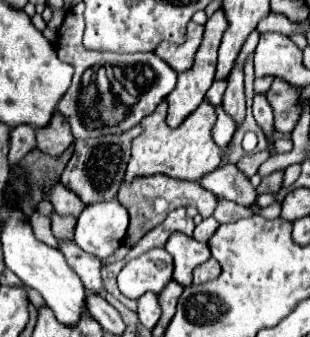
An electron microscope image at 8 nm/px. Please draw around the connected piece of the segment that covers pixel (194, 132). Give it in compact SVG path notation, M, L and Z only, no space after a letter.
M164 98L160 102L160 108L156 108L152 116L140 120L142 132L132 140L132 158L128 162L128 170L124 176L126 182L130 182L136 176L150 176L158 172L168 174L172 178L194 182L200 176L212 172L220 164L220 148L216 148L212 140L212 124L216 124L216 106L204 100L190 116L184 118L184 122L178 128L170 128L166 124L166 110L168 102Z

